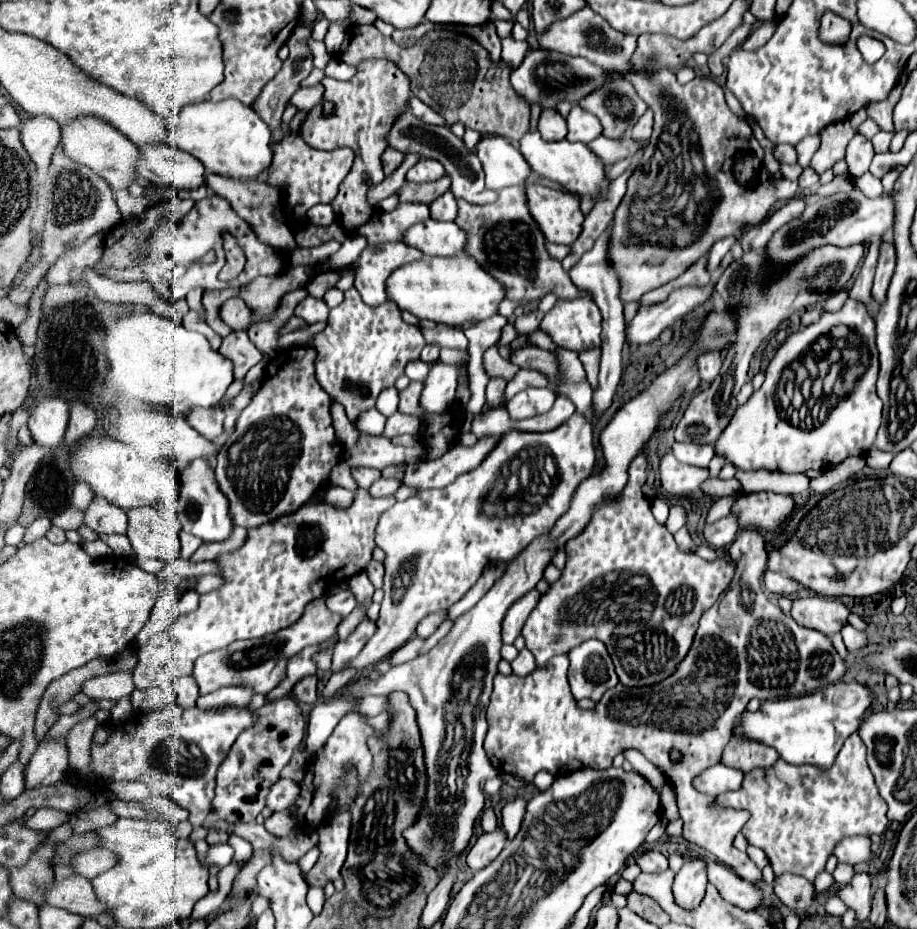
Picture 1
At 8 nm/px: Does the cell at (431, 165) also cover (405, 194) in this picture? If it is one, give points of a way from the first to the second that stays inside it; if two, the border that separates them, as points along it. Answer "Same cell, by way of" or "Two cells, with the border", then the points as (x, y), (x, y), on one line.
Two cells, with the border (405, 181), (413, 183), (433, 182), (438, 180), (438, 178), (441, 178), (445, 173)

